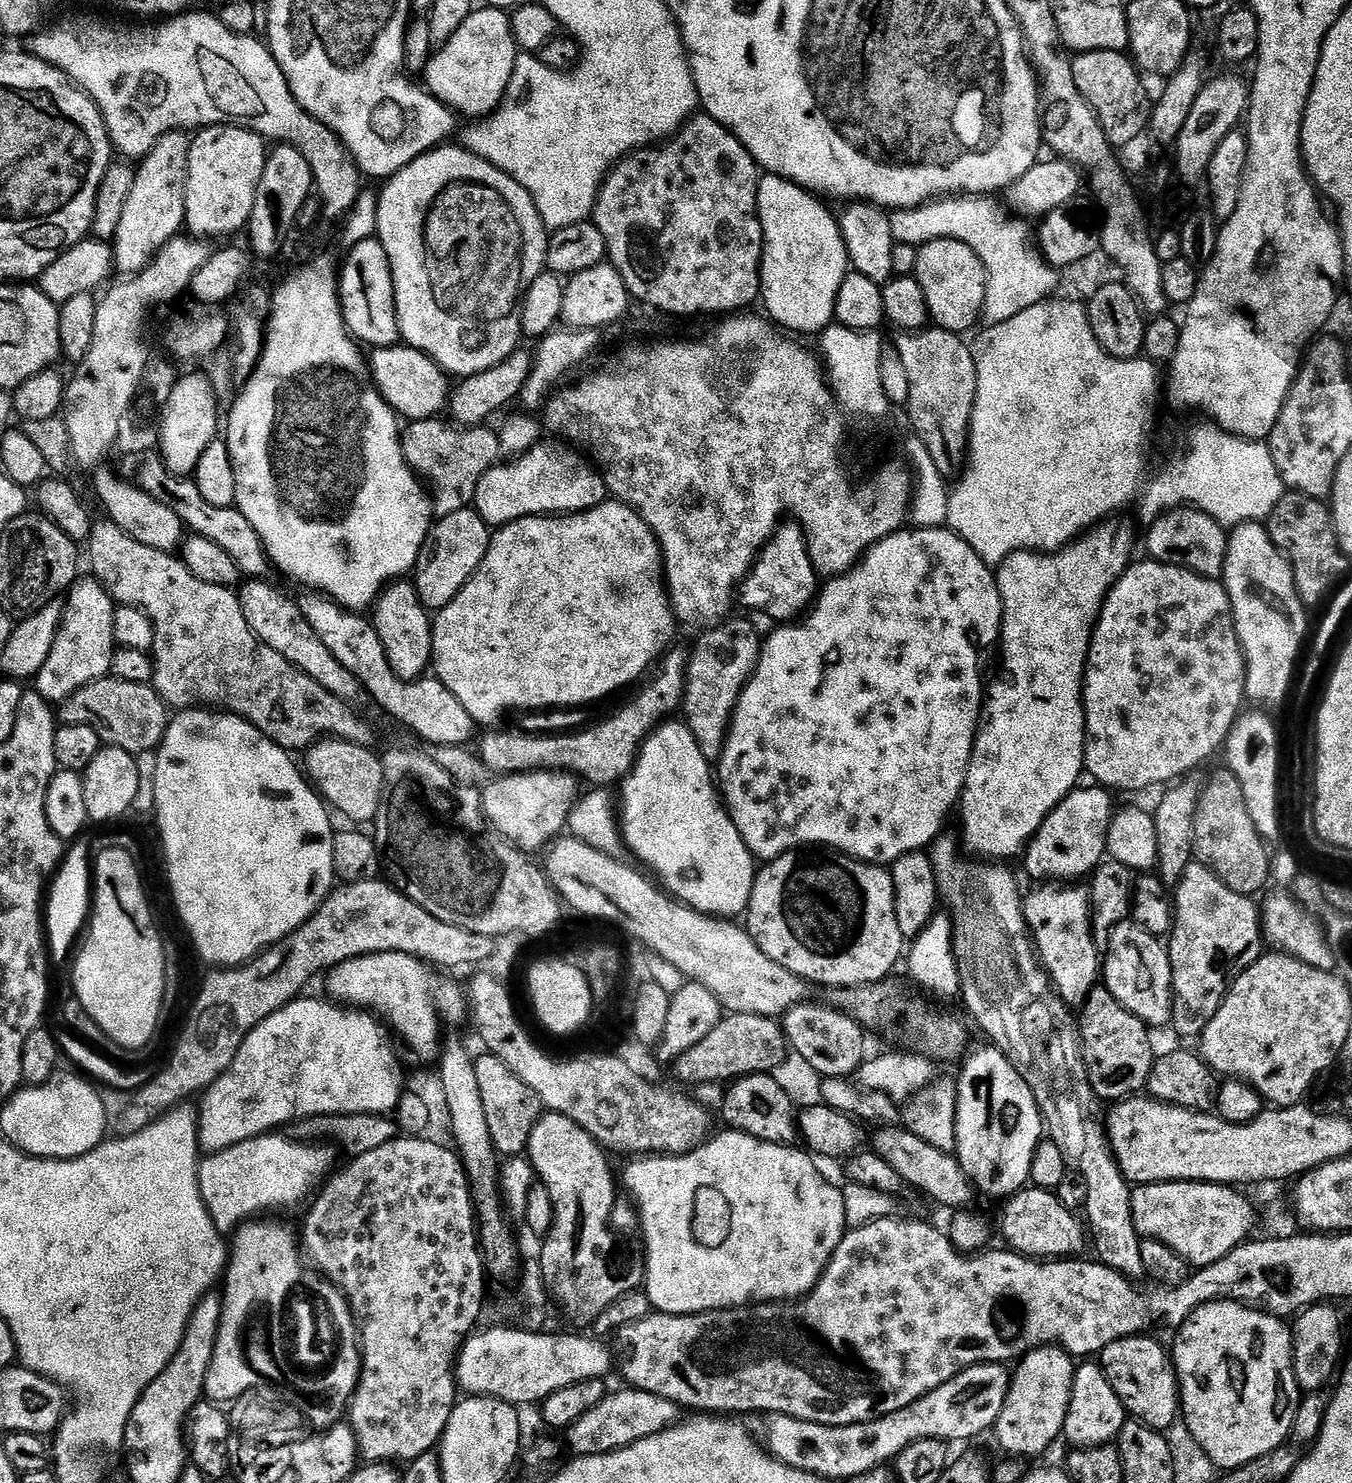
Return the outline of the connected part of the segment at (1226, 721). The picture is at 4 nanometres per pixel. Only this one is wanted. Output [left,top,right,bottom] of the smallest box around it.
[1082,558,1245,789]

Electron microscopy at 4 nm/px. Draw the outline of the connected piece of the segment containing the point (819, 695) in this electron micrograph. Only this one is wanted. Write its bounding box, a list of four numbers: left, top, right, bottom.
[718,526,1004,866]

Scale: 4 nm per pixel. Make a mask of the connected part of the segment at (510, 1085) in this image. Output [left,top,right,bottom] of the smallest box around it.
[474,1054,538,1157]

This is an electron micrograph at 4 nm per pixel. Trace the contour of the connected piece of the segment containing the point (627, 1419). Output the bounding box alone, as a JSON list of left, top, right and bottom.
[566,1386,681,1454]

